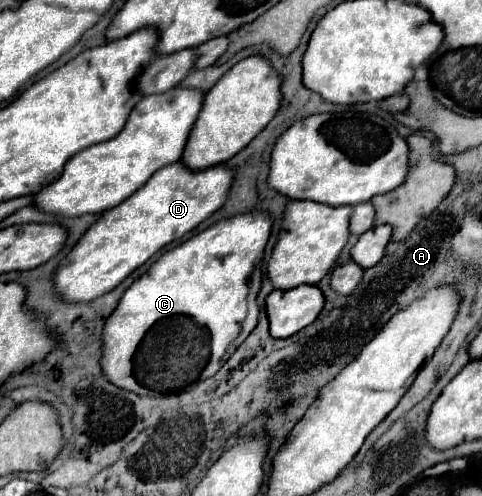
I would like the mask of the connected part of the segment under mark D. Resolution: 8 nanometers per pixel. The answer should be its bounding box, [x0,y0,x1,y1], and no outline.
[55,161,235,301]

